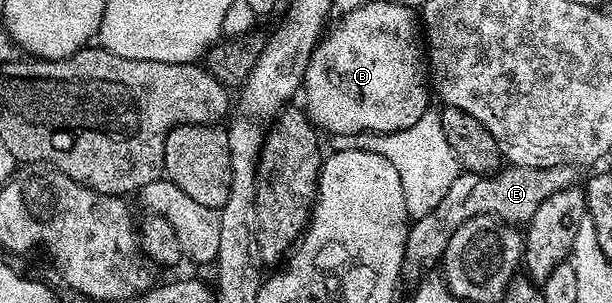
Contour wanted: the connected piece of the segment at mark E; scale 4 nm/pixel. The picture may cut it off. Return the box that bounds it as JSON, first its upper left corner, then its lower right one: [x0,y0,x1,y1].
[404,165,579,279]

